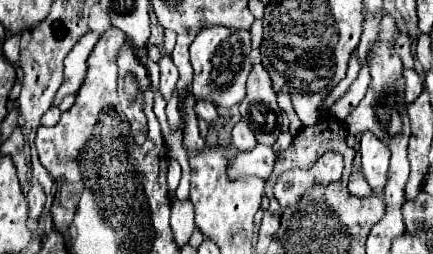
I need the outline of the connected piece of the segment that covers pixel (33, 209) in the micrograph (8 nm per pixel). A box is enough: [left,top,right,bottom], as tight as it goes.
[27,182,45,216]

